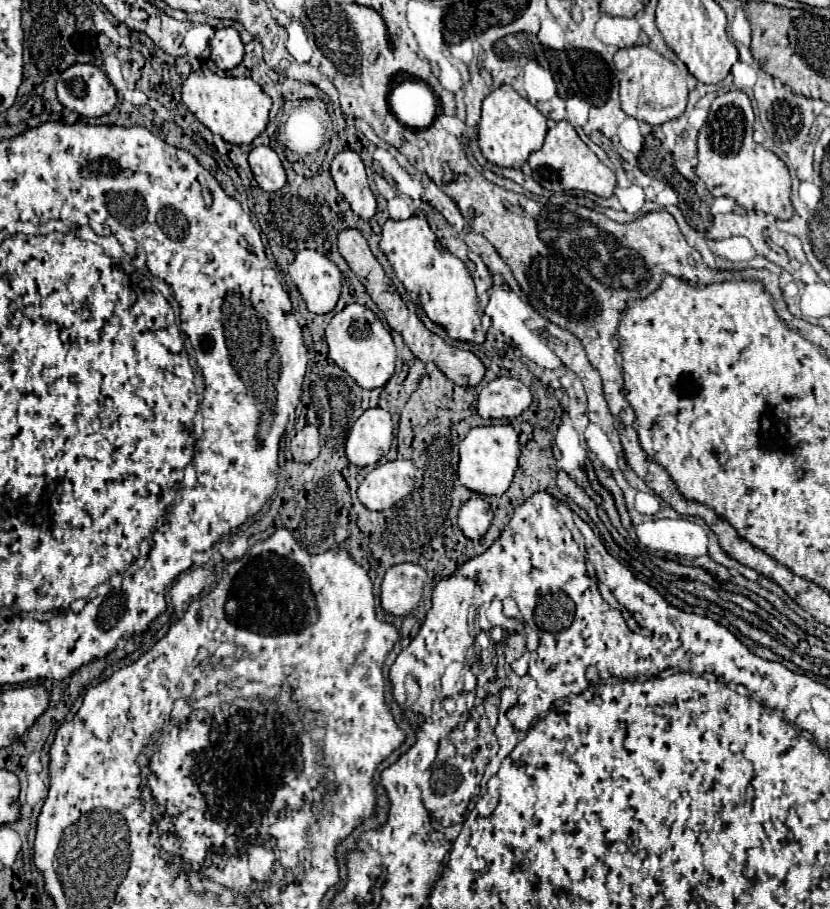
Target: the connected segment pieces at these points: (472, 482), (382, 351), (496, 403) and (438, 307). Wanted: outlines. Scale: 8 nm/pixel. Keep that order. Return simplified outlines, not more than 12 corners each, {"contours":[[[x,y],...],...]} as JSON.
{"contours":[[[512,425],[472,427],[458,481],[504,495],[520,457]],[[364,305],[326,327],[332,361],[360,387],[394,375],[390,331]],[[512,377],[490,381],[478,395],[484,419],[518,417],[530,389]],[[424,217],[388,219],[380,249],[448,337],[478,345],[474,281]]]}

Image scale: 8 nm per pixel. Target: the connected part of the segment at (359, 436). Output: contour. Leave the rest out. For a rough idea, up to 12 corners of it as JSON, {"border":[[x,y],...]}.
{"border":[[386,409],[364,411],[346,439],[346,457],[376,465],[392,445]]}

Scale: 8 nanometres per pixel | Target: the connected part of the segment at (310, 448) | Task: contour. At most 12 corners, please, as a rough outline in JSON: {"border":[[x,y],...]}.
{"border":[[306,425],[292,439],[294,461],[310,463],[318,457],[318,429]]}

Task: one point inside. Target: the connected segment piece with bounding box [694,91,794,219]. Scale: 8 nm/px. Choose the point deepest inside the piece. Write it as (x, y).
(729, 163)

